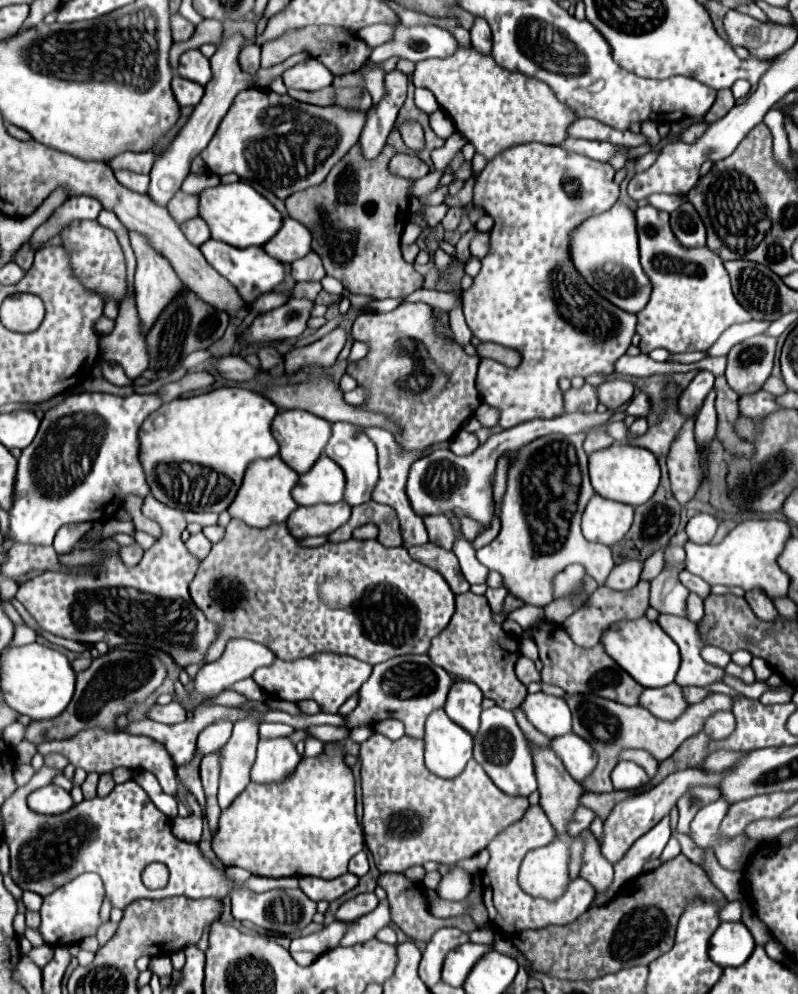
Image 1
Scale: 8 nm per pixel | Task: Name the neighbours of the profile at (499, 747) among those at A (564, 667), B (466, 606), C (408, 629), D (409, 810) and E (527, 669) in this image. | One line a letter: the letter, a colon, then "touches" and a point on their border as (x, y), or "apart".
A: apart
B: touches (503, 707)
C: apart
D: touches (494, 782)
E: apart

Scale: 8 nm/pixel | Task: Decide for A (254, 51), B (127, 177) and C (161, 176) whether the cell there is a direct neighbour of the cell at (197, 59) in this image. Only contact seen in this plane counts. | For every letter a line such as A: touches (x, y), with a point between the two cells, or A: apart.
A: apart
B: apart
C: touches (211, 72)

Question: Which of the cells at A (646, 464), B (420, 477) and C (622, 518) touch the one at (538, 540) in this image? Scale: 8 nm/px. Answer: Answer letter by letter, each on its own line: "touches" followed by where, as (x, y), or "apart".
A: touches (589, 476)
B: touches (548, 434)
C: touches (581, 529)

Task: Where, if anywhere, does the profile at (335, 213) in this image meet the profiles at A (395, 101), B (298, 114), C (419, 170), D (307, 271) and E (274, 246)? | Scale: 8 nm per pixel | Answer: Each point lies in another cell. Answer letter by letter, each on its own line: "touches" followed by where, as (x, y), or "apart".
A: touches (369, 157)
B: touches (327, 173)
C: touches (394, 172)
D: touches (318, 255)
E: touches (305, 228)

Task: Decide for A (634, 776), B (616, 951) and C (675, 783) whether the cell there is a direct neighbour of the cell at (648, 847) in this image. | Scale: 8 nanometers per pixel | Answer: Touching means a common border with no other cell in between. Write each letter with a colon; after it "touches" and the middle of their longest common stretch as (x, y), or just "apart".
A: apart
B: touches (617, 891)
C: touches (639, 837)

